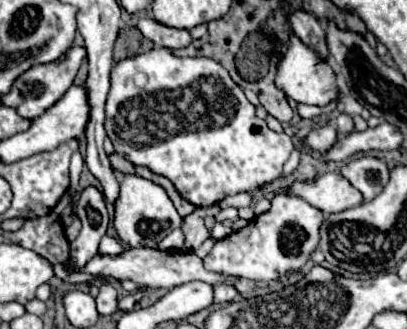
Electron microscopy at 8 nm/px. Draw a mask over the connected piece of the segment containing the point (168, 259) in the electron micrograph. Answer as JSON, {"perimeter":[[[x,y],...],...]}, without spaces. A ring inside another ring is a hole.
{"perimeter":[[[126,249],[120,255],[96,255],[86,267],[82,267],[80,271],[84,273],[92,273],[92,275],[110,275],[116,279],[130,279],[138,285],[146,285],[146,287],[164,287],[164,289],[172,289],[190,281],[204,281],[212,287],[216,287],[218,283],[226,283],[226,275],[222,273],[212,273],[206,271],[202,267],[202,259],[196,253],[182,253],[182,251],[172,251],[172,253],[162,253],[158,249]]]}

